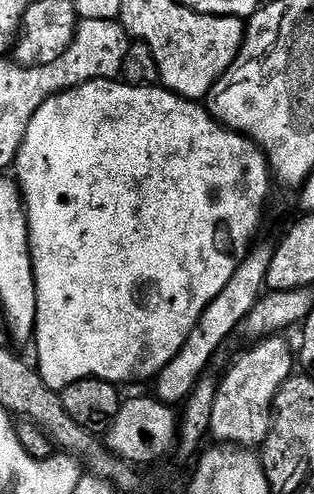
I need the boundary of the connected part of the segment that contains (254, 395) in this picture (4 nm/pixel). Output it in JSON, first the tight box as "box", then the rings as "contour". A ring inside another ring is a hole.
{"box":[209,337,297,449],"contour":[[[283,337],[260,338],[256,342],[259,344],[249,348],[228,369],[227,376],[218,380],[209,432],[212,440],[244,449],[258,448],[267,440],[278,393],[297,367],[297,355],[293,347],[291,351],[290,345],[279,338]]]}

